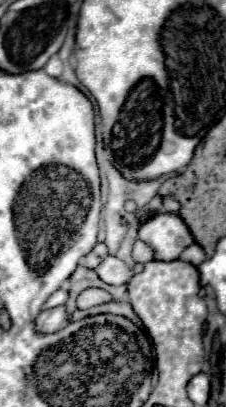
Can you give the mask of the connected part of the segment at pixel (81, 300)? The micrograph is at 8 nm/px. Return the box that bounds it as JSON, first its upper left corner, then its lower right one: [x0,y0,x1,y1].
[77,288,111,308]

